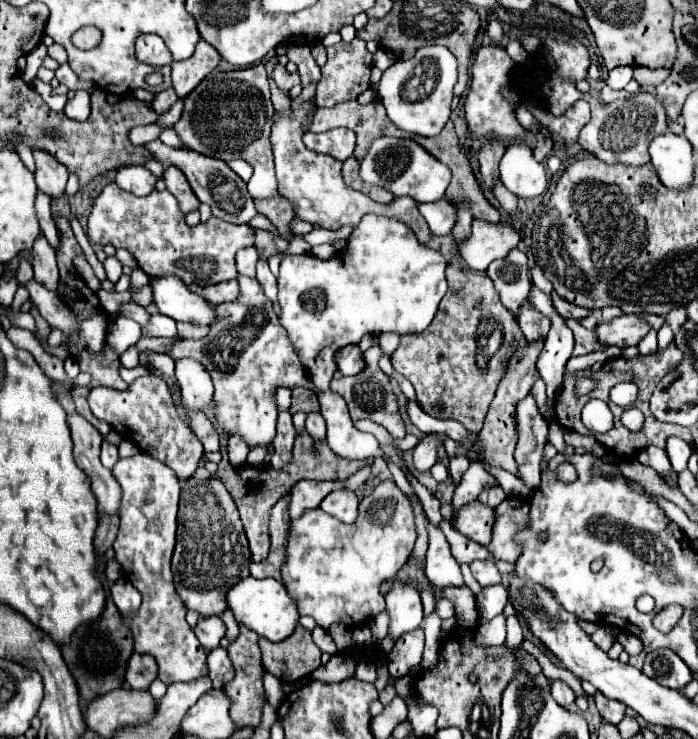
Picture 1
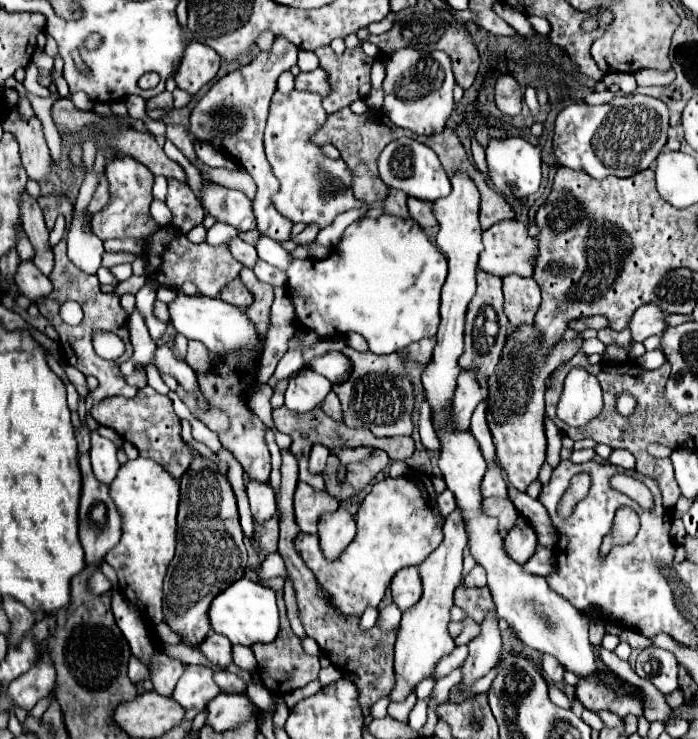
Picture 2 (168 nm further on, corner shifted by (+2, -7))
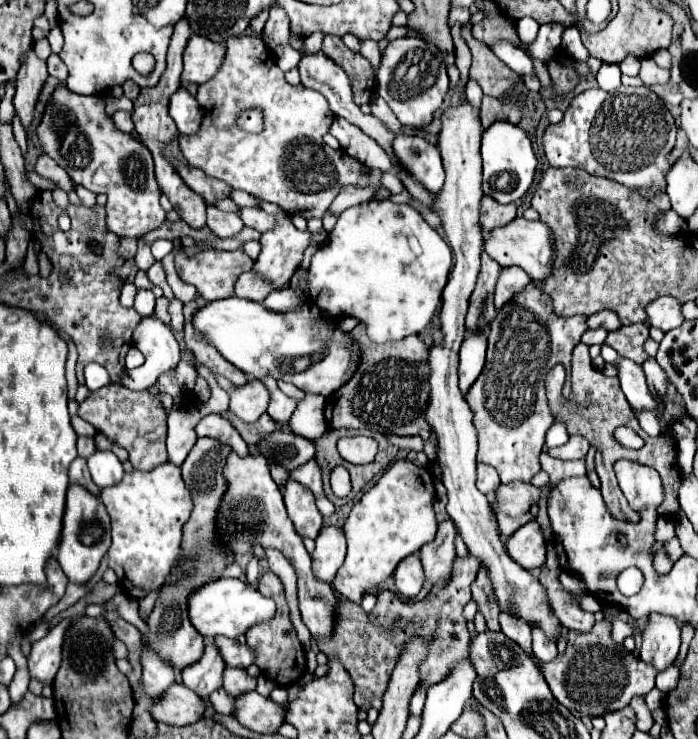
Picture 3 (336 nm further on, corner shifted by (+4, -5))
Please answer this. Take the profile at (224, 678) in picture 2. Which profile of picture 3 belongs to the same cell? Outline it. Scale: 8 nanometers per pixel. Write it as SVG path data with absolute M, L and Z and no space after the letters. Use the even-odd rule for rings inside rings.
M226 668L224 688L232 696L242 696L246 692L256 690L256 678L248 676L248 672L244 668Z

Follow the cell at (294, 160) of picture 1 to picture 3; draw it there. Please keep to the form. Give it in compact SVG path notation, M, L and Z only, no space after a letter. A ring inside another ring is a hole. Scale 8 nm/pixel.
M234 36L226 40L226 48L228 52L222 70L206 84L200 84L196 94L196 100L200 102L206 116L210 116L214 128L200 128L194 136L180 136L180 150L188 160L188 166L200 168L208 176L224 180L236 190L246 190L264 202L274 202L282 206L290 216L298 214L302 218L322 218L332 200L338 196L340 188L346 184L380 188L380 170L368 168L356 158L348 156L344 150L332 150L324 144L322 136L330 130L336 118L326 98L316 90L288 84L274 56L270 56L272 50L264 44L262 36ZM248 108L260 108L264 114L264 130L260 134L248 134L236 126L238 114Z

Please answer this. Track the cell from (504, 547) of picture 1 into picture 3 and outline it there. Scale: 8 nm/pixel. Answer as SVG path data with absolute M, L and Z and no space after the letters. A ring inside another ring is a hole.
M528 522L510 538L506 538L506 552L526 570L542 568L546 562L546 542L538 522Z

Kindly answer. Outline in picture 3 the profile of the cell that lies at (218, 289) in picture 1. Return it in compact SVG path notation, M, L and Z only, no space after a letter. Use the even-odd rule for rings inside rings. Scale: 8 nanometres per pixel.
M244 272L236 282L238 298L262 302L270 292L274 292L274 286L270 286L270 282L266 282L266 278L258 278L258 274L254 274L254 272Z

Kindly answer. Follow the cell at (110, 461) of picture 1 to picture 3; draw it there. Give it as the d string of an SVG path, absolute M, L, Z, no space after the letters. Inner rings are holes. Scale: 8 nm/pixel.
M96 450L94 456L87 459L87 467L92 474L94 484L100 486L100 488L118 484L122 480L122 474L124 474L122 462L112 452Z

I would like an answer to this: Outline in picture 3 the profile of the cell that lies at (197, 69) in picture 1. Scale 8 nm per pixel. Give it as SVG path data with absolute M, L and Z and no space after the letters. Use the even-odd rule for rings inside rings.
M192 36L184 50L184 82L208 82L222 66L226 56L226 46L216 44L204 36Z

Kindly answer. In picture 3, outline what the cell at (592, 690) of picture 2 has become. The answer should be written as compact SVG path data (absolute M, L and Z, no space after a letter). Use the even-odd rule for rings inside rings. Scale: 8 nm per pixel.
M606 618L602 622L596 622L594 628L586 634L570 630L566 650L558 654L554 662L538 664L554 698L566 708L568 700L572 700L576 712L588 718L622 710L634 696L648 694L654 688L654 678L658 674L654 666L646 666L646 662L612 640L612 624Z

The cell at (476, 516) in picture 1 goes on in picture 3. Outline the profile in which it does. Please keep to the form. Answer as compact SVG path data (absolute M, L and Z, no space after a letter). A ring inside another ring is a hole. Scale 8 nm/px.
M510 482L498 488L496 510L502 538L512 536L520 526L538 516L538 500L540 488L528 482Z

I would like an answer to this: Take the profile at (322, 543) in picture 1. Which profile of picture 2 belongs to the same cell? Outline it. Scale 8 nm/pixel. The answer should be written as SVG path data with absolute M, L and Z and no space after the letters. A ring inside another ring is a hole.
M402 476L402 478L384 478L382 482L372 486L372 492L364 498L362 506L358 508L356 524L358 524L356 538L334 562L324 560L324 554L320 552L320 542L318 542L316 534L300 532L296 536L294 544L296 544L296 552L300 554L304 564L314 572L320 588L328 594L332 610L338 612L340 616L360 618L366 608L376 608L380 604L386 588L390 586L390 580L394 578L394 574L398 570L402 570L404 566L418 566L424 562L424 558L430 552L434 552L434 548L442 542L442 522L430 512L424 498L420 496L420 490L416 488L416 484Z

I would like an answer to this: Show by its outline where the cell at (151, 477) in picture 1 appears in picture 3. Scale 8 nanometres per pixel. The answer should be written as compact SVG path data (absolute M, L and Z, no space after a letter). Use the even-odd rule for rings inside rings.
M164 462L150 472L134 470L130 474L124 474L120 484L102 490L100 500L104 502L112 518L112 546L108 550L110 554L108 566L116 572L122 588L132 598L140 600L152 588L160 588L166 582L170 570L174 570L174 562L178 562L178 558L182 556L182 530L192 512L192 494L180 476L180 468L170 462Z

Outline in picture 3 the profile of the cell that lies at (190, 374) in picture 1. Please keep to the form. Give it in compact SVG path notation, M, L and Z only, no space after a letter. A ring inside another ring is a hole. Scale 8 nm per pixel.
M142 318L136 326L134 346L144 354L146 362L140 368L126 370L122 374L122 386L130 390L146 390L152 388L158 376L180 362L180 346L168 324L152 318Z

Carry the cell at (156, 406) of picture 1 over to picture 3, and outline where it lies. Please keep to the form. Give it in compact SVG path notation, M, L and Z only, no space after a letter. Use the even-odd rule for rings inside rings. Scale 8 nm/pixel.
M120 384L104 386L90 394L88 400L80 404L80 418L90 422L98 432L102 432L110 442L122 446L130 454L130 462L136 470L152 470L168 460L166 452L166 414L154 390L132 392Z

